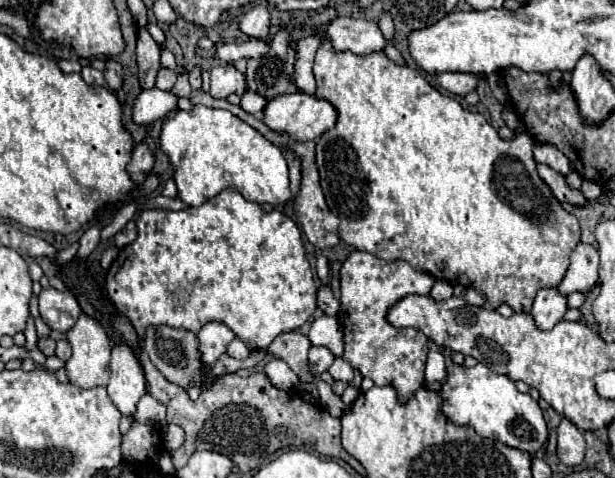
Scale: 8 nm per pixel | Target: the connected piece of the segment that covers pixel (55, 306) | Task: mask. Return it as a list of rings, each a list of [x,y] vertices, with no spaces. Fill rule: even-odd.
[[[47,288],[39,294],[39,312],[49,328],[57,332],[67,332],[75,326],[77,318],[81,316],[81,306],[77,304],[71,292]]]

